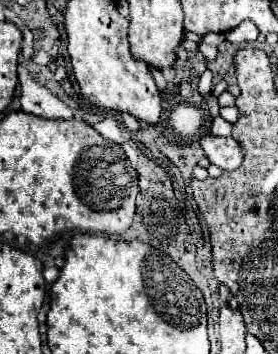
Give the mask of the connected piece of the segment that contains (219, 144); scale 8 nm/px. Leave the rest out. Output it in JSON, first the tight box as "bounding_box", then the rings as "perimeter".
{"bounding_box":[201,134,243,170],"perimeter":[[[209,134],[201,138],[201,146],[205,150],[205,156],[211,160],[211,164],[219,166],[221,170],[235,170],[243,160],[241,146],[231,136],[219,138]]]}

